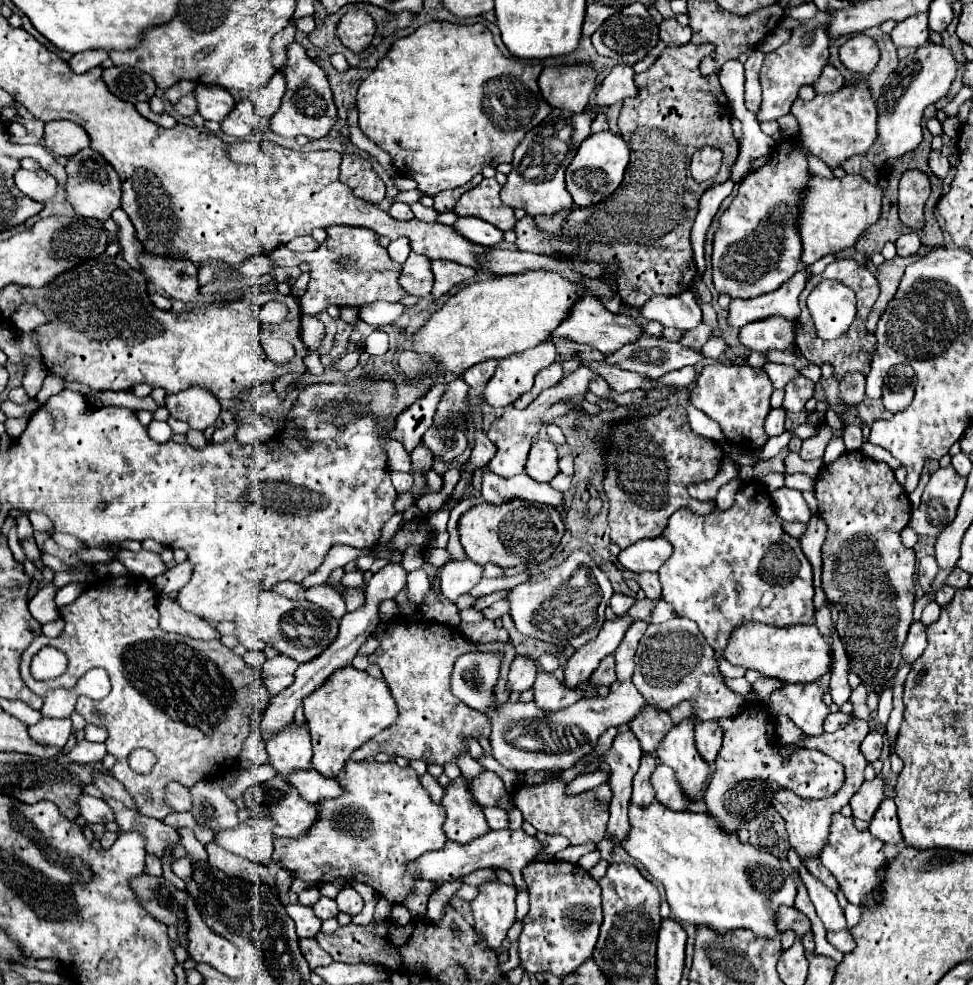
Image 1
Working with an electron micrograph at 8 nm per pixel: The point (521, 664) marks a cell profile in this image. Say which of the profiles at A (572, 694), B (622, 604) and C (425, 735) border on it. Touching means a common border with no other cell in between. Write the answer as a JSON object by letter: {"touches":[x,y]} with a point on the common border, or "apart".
{"A":{"touches":[535,678]},"B":"apart","C":{"touches":[508,673]}}

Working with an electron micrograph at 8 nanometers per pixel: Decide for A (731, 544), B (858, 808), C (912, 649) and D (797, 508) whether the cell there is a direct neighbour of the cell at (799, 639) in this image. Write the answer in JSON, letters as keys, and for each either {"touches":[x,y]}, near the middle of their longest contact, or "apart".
{"A":{"touches":[762,623]},"B":"apart","C":"apart","D":"apart"}

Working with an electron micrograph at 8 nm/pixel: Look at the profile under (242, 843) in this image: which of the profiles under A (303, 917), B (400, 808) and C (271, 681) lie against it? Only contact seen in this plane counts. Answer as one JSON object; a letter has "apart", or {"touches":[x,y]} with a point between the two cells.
{"A":"apart","B":{"touches":[272,850]},"C":"apart"}

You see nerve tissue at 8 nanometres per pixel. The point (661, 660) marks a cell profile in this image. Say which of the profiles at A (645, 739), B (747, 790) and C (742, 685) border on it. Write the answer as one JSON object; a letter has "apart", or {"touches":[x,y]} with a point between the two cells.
{"A":{"touches":[656,707]},"B":{"touches":[734,715]},"C":{"touches":[732,689]}}

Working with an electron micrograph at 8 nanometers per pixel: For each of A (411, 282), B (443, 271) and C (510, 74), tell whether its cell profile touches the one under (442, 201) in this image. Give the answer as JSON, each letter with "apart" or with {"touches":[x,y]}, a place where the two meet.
{"A":"apart","B":"apart","C":{"touches":[456,187]}}

